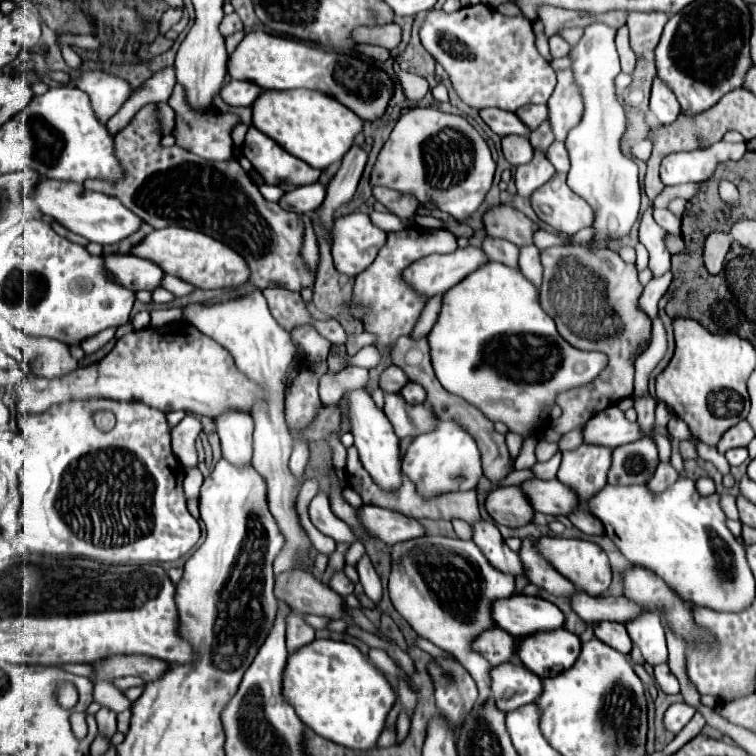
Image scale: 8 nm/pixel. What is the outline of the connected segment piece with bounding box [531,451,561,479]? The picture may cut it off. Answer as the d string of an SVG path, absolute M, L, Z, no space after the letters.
M557 451L549 461L535 463L531 469L533 469L537 479L555 479L557 471L559 471L559 465L561 465L561 453Z

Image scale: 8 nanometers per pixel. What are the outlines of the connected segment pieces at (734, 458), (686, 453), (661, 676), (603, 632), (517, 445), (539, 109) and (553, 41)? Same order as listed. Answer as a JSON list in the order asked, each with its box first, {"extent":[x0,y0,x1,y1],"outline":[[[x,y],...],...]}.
[{"extent":[725,447,747,465],"outline":[[[745,447],[729,449],[729,451],[725,453],[725,457],[727,457],[729,465],[741,465],[741,463],[745,463],[745,461],[747,461],[747,449],[745,449]]]},{"extent":[681,437,697,459],"outline":[[[691,437],[681,443],[681,455],[683,459],[697,459],[697,437]]]},{"extent":[655,663,679,693],"outline":[[[661,663],[655,667],[655,681],[661,687],[661,691],[665,691],[665,693],[679,693],[677,677],[669,671],[667,663]]]},{"extent":[595,621,633,655],"outline":[[[601,621],[595,625],[595,637],[601,637],[609,647],[629,655],[633,649],[633,641],[625,629],[625,625],[615,623],[615,621]]]},{"extent":[507,433,523,459],"outline":[[[507,433],[507,447],[509,447],[511,457],[517,459],[517,455],[521,453],[521,447],[523,447],[523,437],[519,437],[515,433]]]},{"extent":[515,105,547,131],"outline":[[[525,105],[515,113],[521,117],[521,121],[525,121],[525,125],[529,125],[531,131],[535,131],[547,119],[547,105]]]},{"extent":[549,35,569,59],"outline":[[[553,35],[553,37],[549,39],[549,47],[551,47],[551,55],[553,55],[553,59],[557,59],[557,57],[565,57],[565,55],[569,53],[569,43],[565,43],[559,35]]]}]

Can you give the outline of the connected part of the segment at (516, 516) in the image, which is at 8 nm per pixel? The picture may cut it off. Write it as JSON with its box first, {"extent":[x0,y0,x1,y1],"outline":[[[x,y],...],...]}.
{"extent":[487,485,535,527],"outline":[[[519,485],[499,487],[487,497],[487,511],[499,525],[523,527],[533,521],[535,509]]]}

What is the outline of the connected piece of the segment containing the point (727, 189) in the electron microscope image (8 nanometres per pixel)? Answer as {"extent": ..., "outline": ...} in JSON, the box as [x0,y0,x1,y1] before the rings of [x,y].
{"extent":[719,179,737,203],"outline":[[[723,179],[721,183],[719,183],[719,195],[721,195],[721,199],[723,201],[727,201],[727,203],[735,203],[737,201],[737,187],[731,183],[731,181],[727,181],[727,179]]]}

